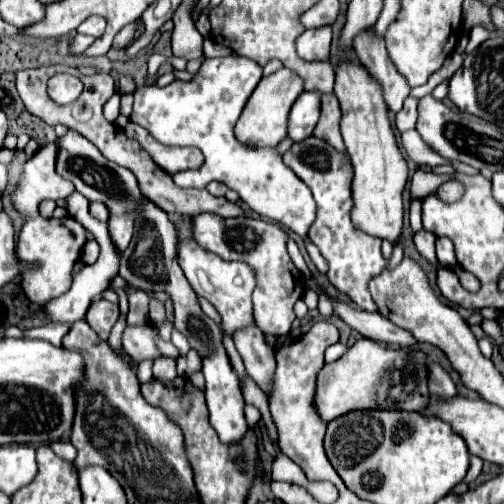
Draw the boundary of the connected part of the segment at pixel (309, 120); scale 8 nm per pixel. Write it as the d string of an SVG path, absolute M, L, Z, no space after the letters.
M304 93L292 105L292 115L288 115L288 137L298 143L312 135L320 117L320 95Z

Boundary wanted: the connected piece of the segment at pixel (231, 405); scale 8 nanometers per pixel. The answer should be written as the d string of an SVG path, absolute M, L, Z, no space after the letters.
M218 347L212 355L208 355L202 361L202 365L204 365L202 373L206 377L206 403L210 411L210 423L216 429L222 443L226 445L240 443L240 439L244 439L244 431L248 431L246 417L244 417L244 397L242 397L242 391L238 387L238 377L230 365L230 359L224 347Z

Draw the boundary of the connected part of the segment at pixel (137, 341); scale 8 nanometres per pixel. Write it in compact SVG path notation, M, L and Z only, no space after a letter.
M150 323L140 325L140 327L126 327L124 337L122 337L124 351L138 363L144 359L162 357L162 353L156 349L154 333L156 333L156 329Z

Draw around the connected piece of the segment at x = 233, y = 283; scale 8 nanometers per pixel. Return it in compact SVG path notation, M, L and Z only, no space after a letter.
M178 235L178 263L190 283L190 287L194 289L196 295L208 299L220 319L222 319L222 327L228 335L234 335L236 329L244 329L244 327L252 327L254 325L254 315L252 315L252 291L256 287L256 279L252 269L246 263L234 263L234 261L224 261L218 255L212 255L210 251L204 251L192 237L180 237Z

